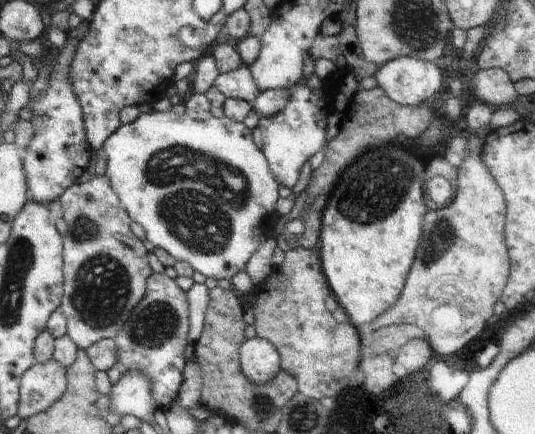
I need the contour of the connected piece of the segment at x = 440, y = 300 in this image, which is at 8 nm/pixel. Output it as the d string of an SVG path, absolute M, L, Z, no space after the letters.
M475 134L468 137L469 145L467 145L467 159L460 161L457 166L459 169L459 188L457 189L457 197L450 206L441 208L440 210L429 210L429 213L425 215L423 224L423 237L421 237L421 245L417 249L416 261L413 262L413 269L409 272L406 287L400 298L397 299L397 303L391 309L387 309L383 315L379 315L373 323L370 324L367 331L364 332L364 337L367 332L377 331L383 329L383 327L389 327L400 323L411 323L418 325L421 329L425 330L428 335L428 342L432 345L434 351L441 353L441 355L453 355L457 351L461 351L463 347L467 347L481 331L481 327L487 323L489 315L491 315L491 307L493 303L499 299L499 295L507 283L507 271L509 271L509 257L507 257L507 249L505 249L505 241L503 241L503 225L505 225L505 201L503 201L503 193L501 189L497 187L497 183L493 181L493 177L489 175L489 169L485 167L483 159L481 159L481 145L483 145L483 137L477 137Z

